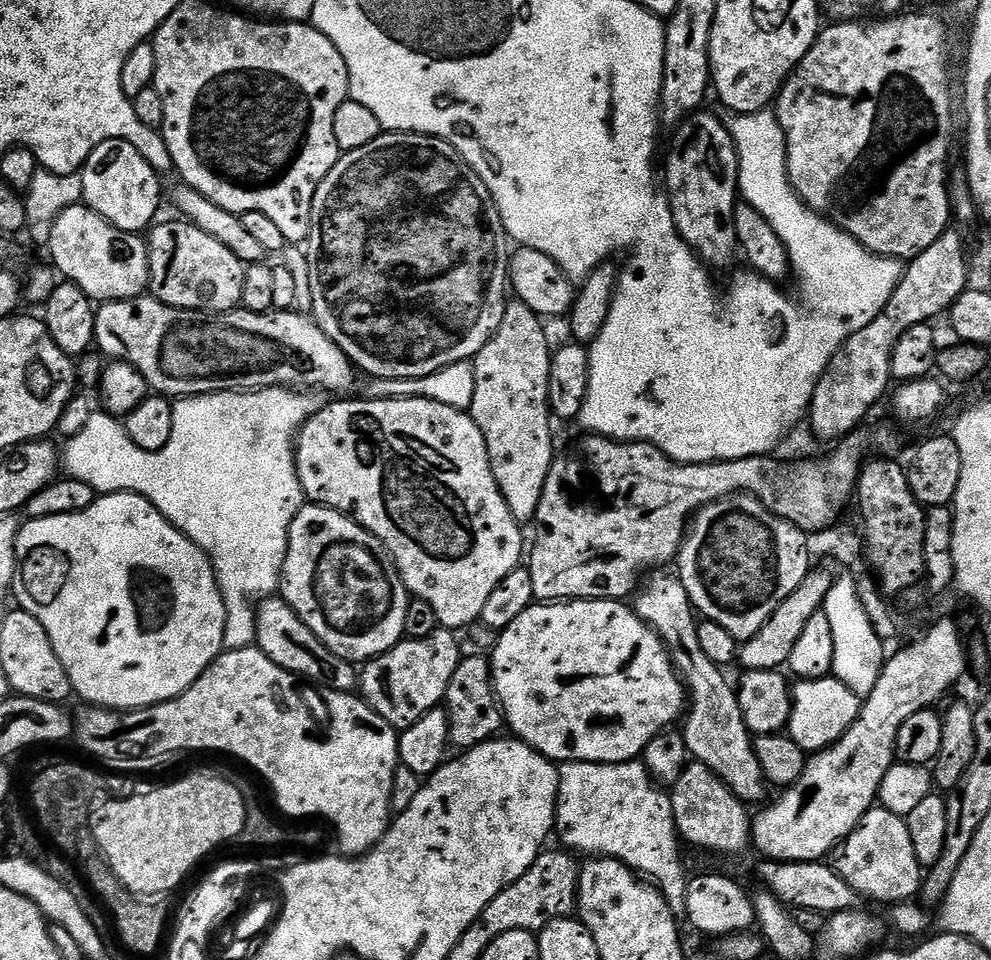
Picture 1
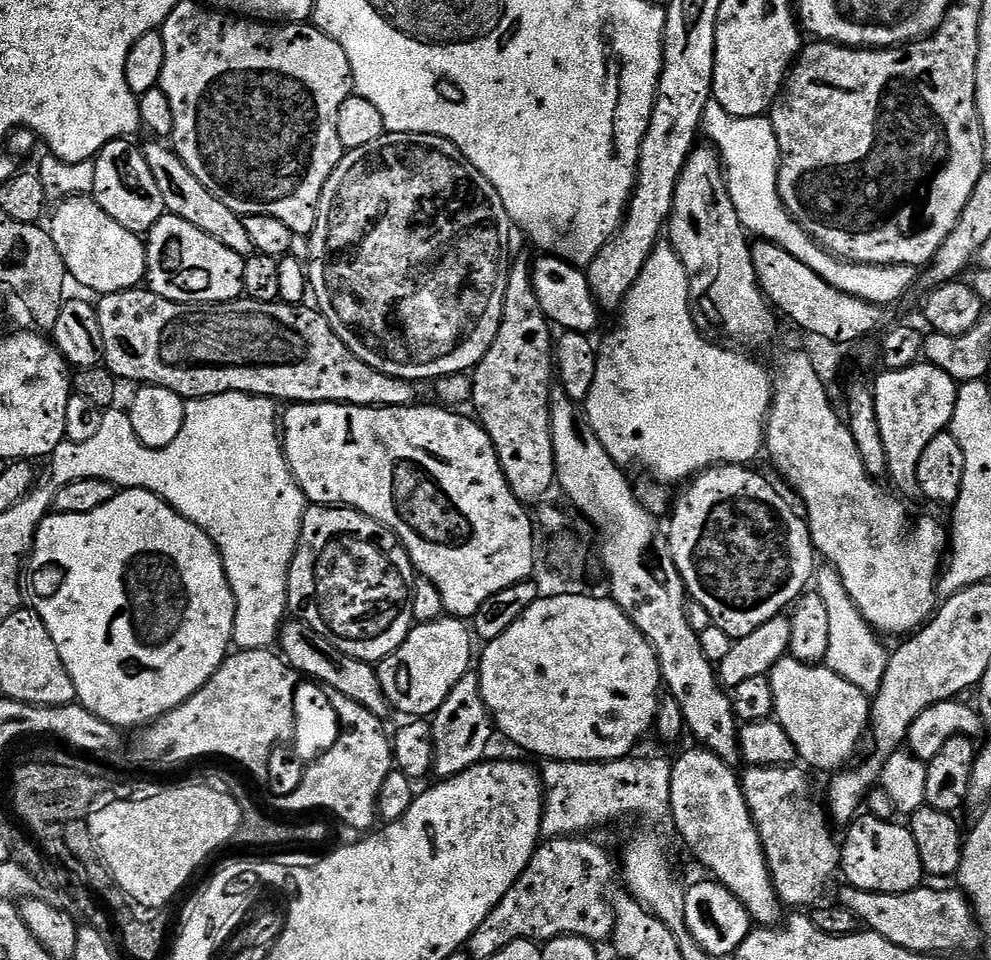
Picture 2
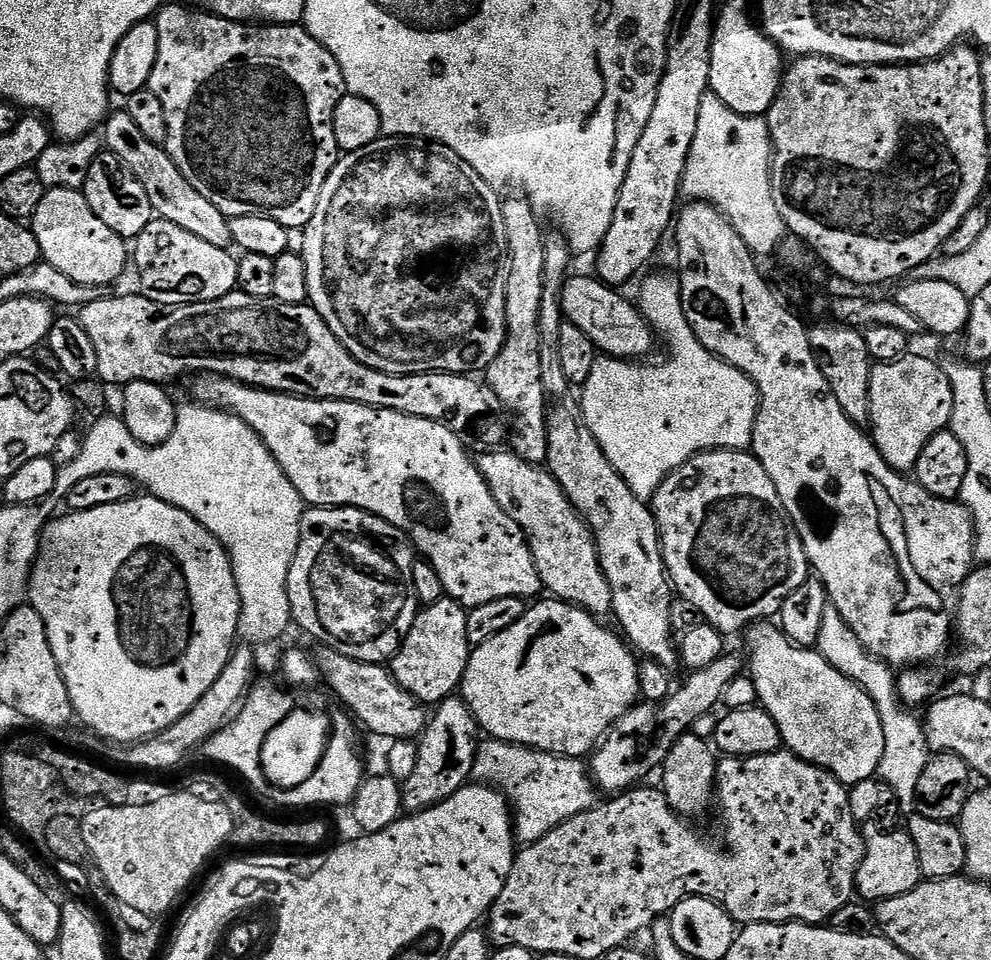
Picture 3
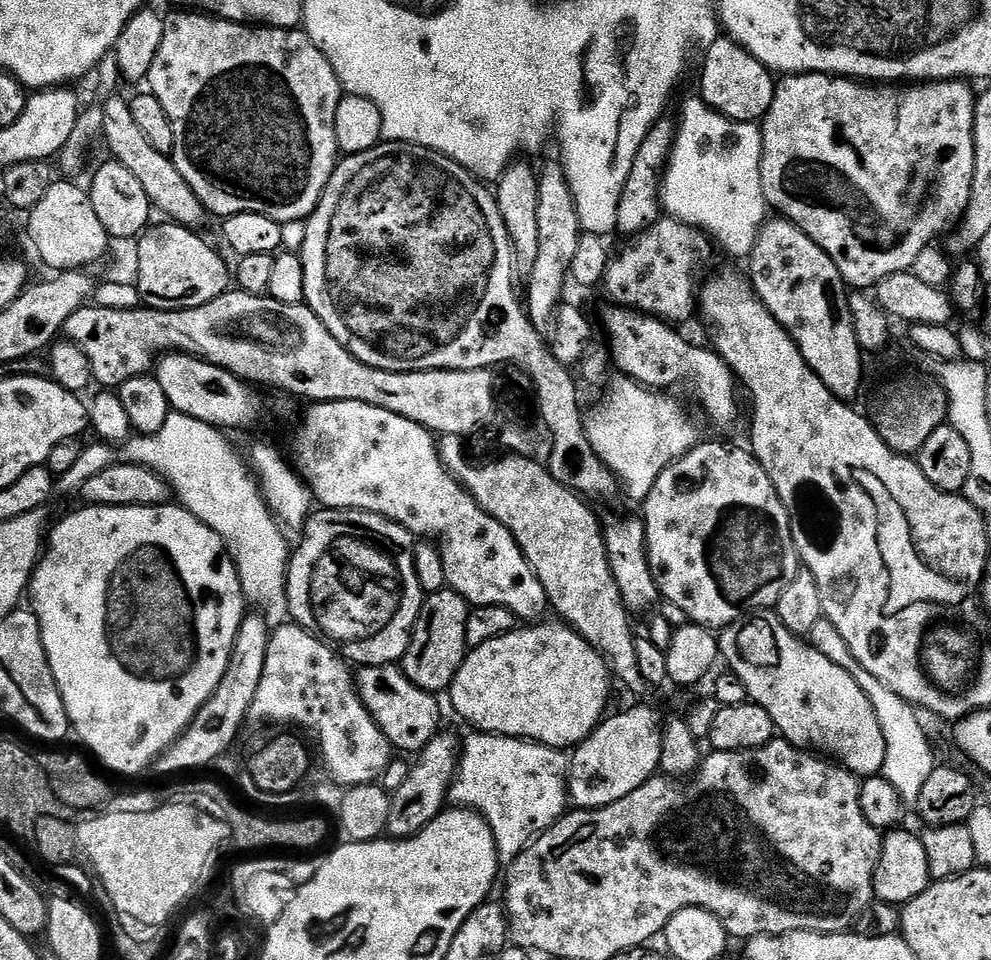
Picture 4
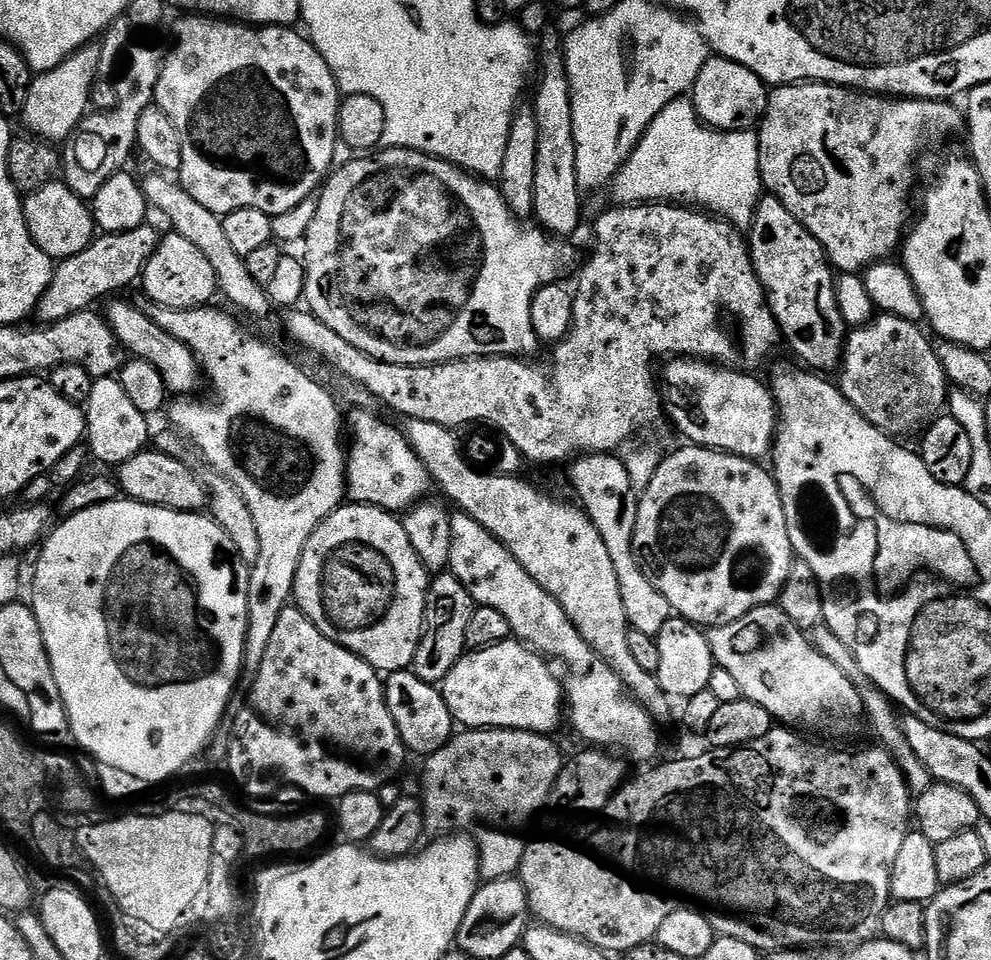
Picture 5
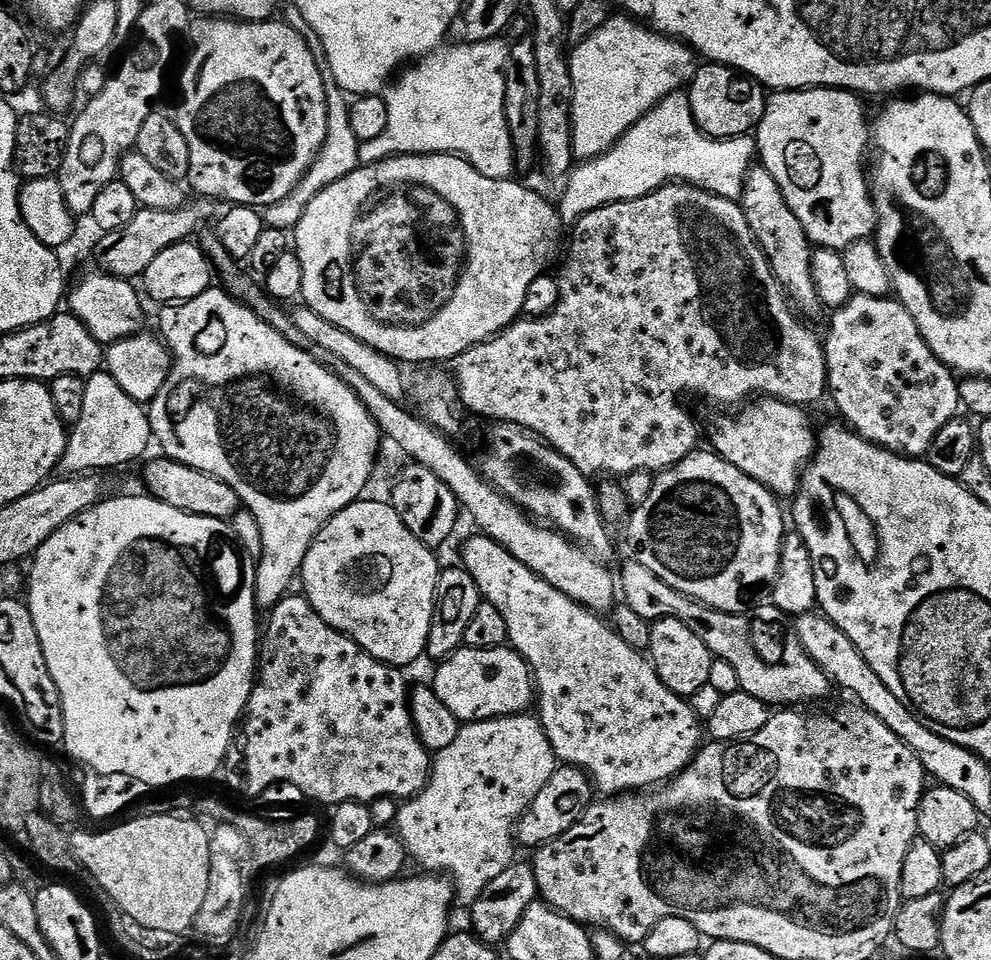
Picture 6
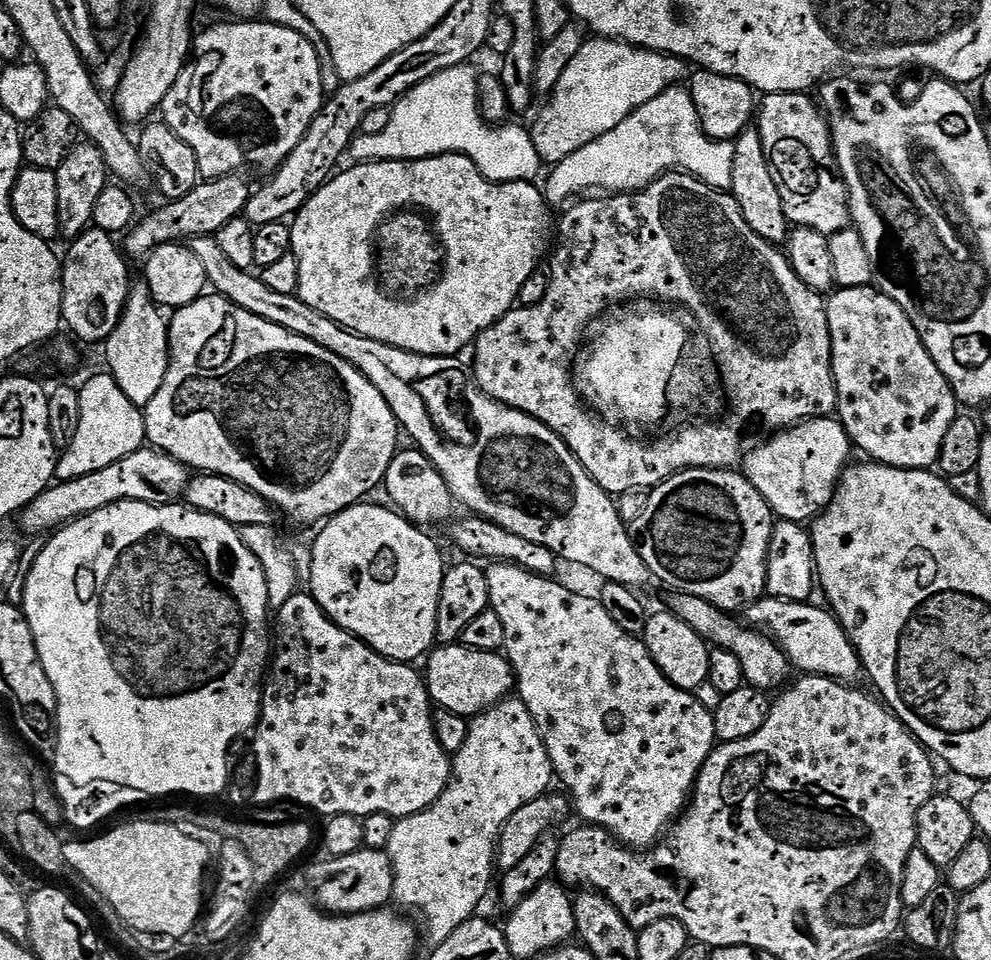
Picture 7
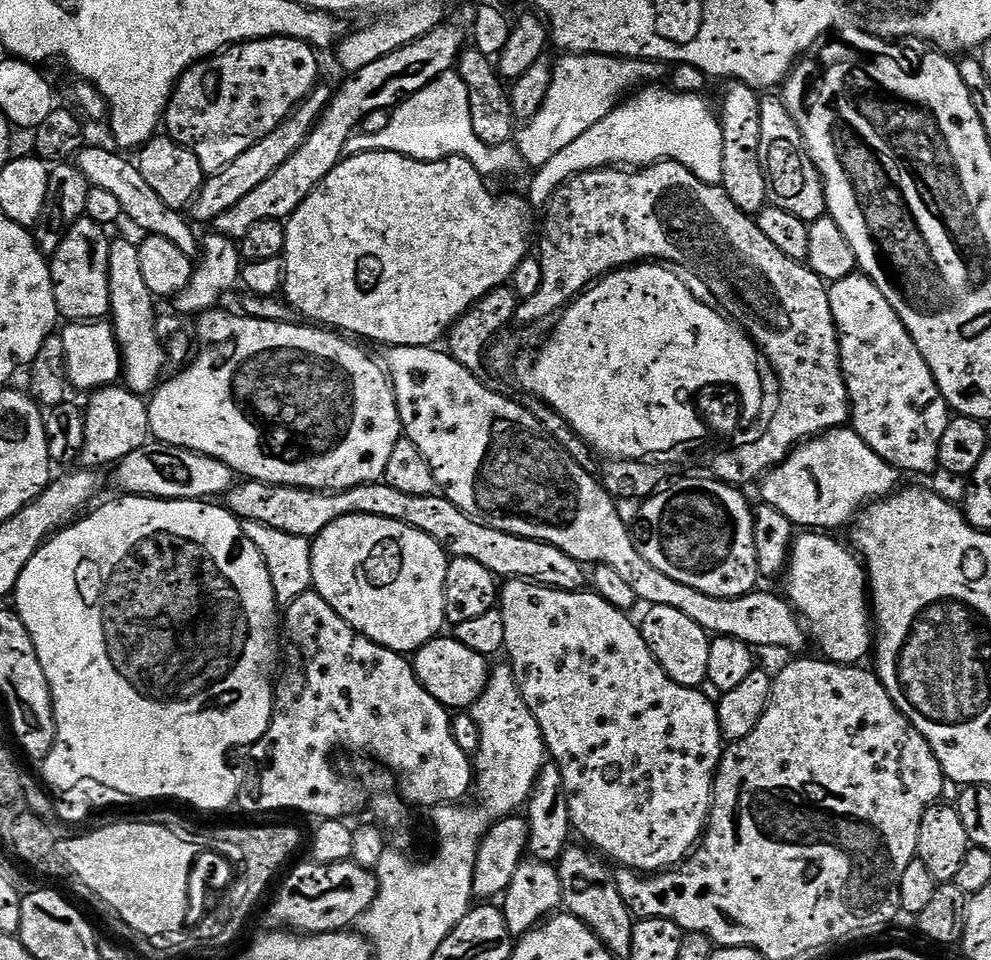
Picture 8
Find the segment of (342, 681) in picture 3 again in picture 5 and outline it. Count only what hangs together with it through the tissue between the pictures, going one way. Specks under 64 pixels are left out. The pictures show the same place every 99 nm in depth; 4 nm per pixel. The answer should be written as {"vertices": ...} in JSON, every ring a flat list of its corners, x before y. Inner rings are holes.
{"vertices":[[410,670,390,672,386,676,384,698,388,703,390,714,394,718,394,726,398,726,398,734,409,753,417,752,420,758,427,758,433,756,438,750,442,750,442,746,446,746,446,742,452,739,454,721,444,701,444,693,437,685,422,682,422,678,418,678]]}

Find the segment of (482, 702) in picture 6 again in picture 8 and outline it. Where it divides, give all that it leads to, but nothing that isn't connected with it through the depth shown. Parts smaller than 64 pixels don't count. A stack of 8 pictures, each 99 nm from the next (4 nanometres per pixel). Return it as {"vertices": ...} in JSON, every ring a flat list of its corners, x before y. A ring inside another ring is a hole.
{"vertices":[[441,634,415,652,414,667,422,686,439,704,449,710,468,710,488,682,490,660,482,654,474,654,474,650,462,646,462,642,451,635]]}

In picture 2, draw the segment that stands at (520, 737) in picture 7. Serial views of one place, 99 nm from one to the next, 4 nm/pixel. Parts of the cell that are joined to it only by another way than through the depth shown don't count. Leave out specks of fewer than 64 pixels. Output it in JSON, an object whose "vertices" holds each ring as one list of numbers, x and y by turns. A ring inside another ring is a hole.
{"vertices":[[554,760,545,763,542,768,542,783,546,793,544,817,540,835,544,838,563,838,577,834,588,834,591,828,600,828,611,820,620,820,623,816,641,816,648,824,660,824,669,819,671,763,664,760,606,760,603,762,585,762,582,760]]}

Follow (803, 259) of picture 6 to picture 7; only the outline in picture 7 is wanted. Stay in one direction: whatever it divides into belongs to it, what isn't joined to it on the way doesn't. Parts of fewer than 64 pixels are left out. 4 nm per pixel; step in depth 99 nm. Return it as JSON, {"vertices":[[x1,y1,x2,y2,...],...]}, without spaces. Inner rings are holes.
{"vertices":[[759,127,745,128,734,141,734,174,730,195,738,202,742,218,746,218,754,234,777,246,787,241,790,225,786,218,786,210,782,206,782,194,774,182,772,168,768,165]]}

